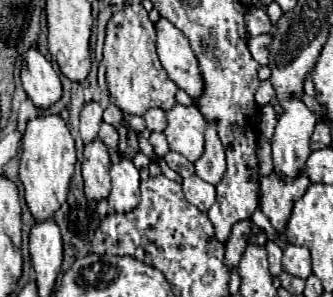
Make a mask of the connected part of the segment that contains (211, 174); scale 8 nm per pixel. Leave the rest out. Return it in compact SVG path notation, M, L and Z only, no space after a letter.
M207 122L205 130L205 150L195 162L195 172L209 184L217 184L225 172L225 150L217 136L215 122Z

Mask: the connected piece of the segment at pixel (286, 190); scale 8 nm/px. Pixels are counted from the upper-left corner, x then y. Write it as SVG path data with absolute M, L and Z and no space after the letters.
M275 170L259 180L261 194L263 194L259 208L271 220L277 232L285 230L295 200L305 194L309 184L311 180L305 176L305 172L299 172L291 182L285 182Z

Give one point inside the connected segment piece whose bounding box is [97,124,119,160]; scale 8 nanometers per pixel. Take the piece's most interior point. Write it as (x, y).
(107, 134)

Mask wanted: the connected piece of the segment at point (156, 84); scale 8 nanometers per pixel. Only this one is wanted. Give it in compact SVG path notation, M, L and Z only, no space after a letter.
M129 4L115 12L109 20L103 46L103 62L107 66L109 92L123 114L143 116L149 108L171 110L175 106L177 86L159 62L155 52L155 26L141 4Z

